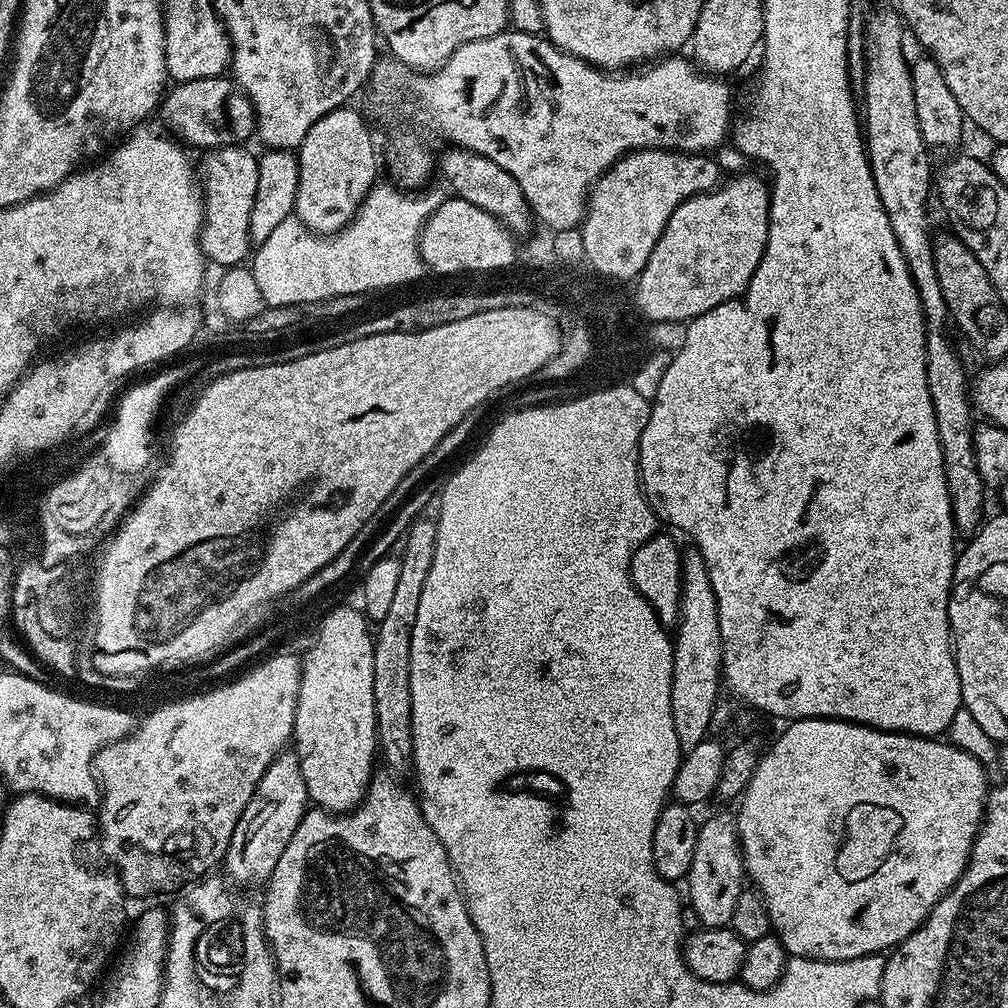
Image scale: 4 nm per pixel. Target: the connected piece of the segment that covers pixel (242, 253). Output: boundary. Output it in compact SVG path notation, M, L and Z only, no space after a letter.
M247 147L213 148L207 153L202 168L202 191L204 193L204 225L200 228L200 249L205 257L221 269L243 265L250 256L248 227L250 226L250 210L254 210L254 190L258 190L259 159L247 152Z

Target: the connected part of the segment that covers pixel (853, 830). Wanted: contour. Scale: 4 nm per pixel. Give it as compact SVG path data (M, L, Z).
M809 718L791 721L787 727L769 748L767 745L749 784L738 797L740 813L735 813L734 819L747 879L756 883L753 885L764 902L772 932L780 937L789 957L846 962L850 958L887 953L907 936L914 934L914 930L918 930L932 907L955 886L967 868L968 855L972 853L972 844L976 840L976 833L980 831L980 821L984 818L984 801L990 791L988 776L984 773L987 772L985 765L980 764L978 758L966 754L966 750L955 748L951 742L940 738L883 732L877 728L867 728L864 724L851 724L849 720Z

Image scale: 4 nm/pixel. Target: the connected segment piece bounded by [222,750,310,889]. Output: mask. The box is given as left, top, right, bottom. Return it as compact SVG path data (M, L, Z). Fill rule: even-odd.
M285 750L266 766L266 774L262 774L242 818L238 818L238 826L234 826L230 846L222 861L223 875L237 889L248 888L251 884L267 885L274 874L274 866L278 866L278 858L282 858L282 850L286 850L286 842L294 838L294 830L298 830L298 822L302 822L309 808L306 782L296 753Z

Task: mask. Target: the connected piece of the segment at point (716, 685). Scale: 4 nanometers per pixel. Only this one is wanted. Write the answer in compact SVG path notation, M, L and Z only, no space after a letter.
M695 550L685 551L680 569L682 570L680 618L675 625L672 642L670 698L678 744L681 751L687 752L700 744L709 733L711 716L722 692L724 651L718 622L718 602L714 598L714 586L710 586L710 574L706 570L702 554Z

